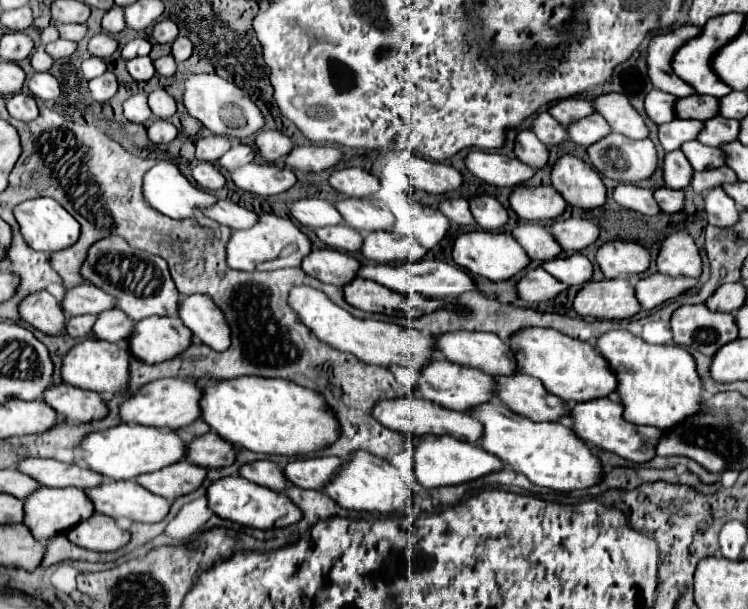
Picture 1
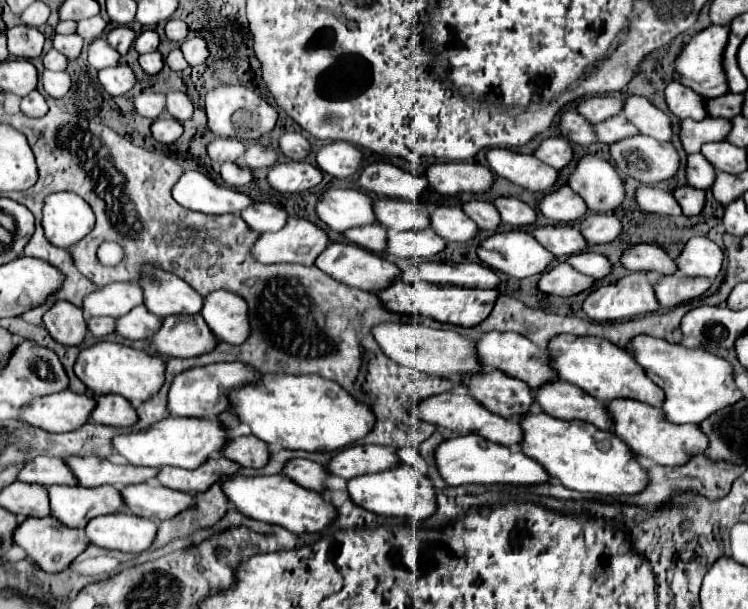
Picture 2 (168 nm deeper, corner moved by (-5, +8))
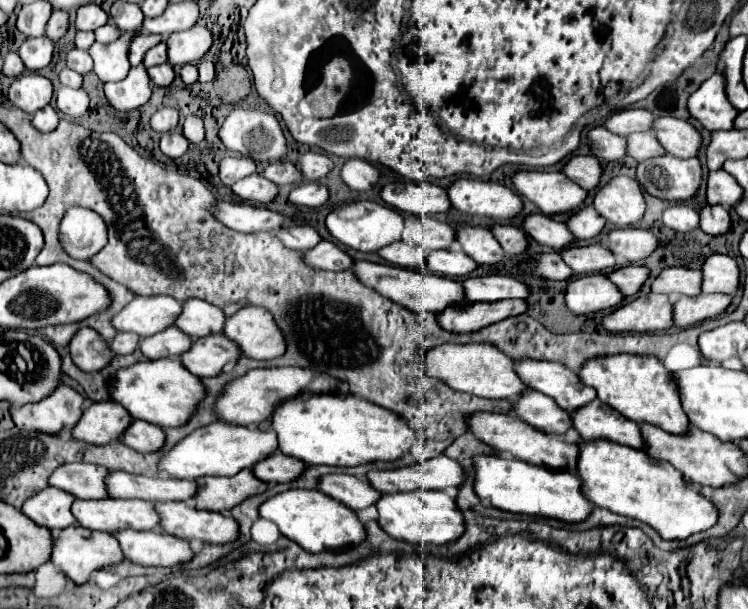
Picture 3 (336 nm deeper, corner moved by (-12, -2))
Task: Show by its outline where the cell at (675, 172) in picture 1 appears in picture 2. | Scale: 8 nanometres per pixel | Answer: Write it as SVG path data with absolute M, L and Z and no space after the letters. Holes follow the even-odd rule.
M689 154L687 156L687 184L693 188L709 188L709 182L713 182L713 166L701 156L701 154Z

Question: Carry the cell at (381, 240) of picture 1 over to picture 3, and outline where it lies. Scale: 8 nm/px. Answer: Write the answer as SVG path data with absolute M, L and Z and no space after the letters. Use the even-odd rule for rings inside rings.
M440 250L428 254L426 270L434 272L438 276L450 276L450 278L464 278L472 270L476 270L478 264L464 252L458 250Z

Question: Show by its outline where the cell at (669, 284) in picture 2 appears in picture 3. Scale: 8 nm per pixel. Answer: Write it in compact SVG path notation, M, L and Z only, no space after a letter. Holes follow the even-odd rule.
M700 294L694 298L682 296L674 304L674 324L678 328L690 328L694 324L724 314L730 304L732 296L728 294Z

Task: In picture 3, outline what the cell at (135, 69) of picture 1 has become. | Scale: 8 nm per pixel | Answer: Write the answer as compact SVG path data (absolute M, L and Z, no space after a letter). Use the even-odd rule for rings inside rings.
M160 64L160 66L152 66L148 68L148 76L156 86L170 86L174 82L174 68L172 64Z

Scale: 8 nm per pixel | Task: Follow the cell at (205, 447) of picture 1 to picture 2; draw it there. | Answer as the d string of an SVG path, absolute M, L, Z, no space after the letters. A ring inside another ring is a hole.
M239 436L239 438L229 438L221 450L221 454L239 466L251 466L251 468L261 468L269 460L269 448L265 442L253 436Z

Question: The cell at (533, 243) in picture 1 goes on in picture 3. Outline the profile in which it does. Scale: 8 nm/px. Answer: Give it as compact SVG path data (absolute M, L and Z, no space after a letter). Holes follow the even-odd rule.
M574 244L572 248L566 248L560 254L576 274L598 274L608 272L616 266L612 250L602 244L588 244L588 246Z

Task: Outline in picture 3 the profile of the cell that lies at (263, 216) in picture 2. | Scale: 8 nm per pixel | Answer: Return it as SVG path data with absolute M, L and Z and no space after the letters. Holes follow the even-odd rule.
M288 226L276 232L280 240L284 240L284 246L294 250L310 250L314 248L322 238L312 226Z

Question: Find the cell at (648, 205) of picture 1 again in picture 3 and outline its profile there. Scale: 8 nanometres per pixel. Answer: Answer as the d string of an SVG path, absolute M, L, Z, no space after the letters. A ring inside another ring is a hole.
M672 204L664 216L662 216L664 224L676 232L692 232L694 228L698 228L700 224L700 216L698 210L688 206L688 204Z

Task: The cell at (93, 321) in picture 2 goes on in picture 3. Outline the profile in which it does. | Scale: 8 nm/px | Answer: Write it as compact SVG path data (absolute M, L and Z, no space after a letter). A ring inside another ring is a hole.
M120 332L116 334L116 338L110 342L110 348L114 354L132 354L138 344L140 344L140 336L134 332Z

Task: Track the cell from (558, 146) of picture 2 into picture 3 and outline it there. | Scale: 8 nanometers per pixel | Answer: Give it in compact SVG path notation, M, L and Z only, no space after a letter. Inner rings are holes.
M574 156L564 166L564 174L584 190L594 190L602 178L602 166L596 156Z

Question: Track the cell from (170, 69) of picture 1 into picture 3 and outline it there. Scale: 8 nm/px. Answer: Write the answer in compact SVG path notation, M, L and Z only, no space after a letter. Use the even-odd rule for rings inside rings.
M186 64L180 70L180 78L184 80L184 84L194 84L198 80L198 68L196 64Z

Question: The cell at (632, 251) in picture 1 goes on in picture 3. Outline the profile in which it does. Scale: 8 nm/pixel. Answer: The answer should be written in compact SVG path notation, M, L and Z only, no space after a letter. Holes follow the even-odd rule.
M666 268L652 282L652 292L698 296L702 292L702 272L690 268Z

